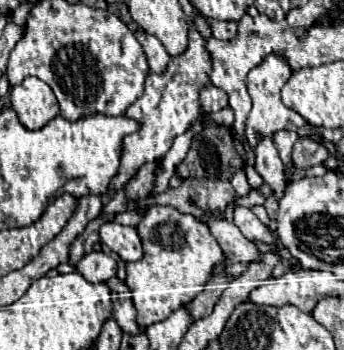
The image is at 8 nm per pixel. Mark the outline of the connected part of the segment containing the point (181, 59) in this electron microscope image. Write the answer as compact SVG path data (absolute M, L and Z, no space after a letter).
M192 29L188 33L188 49L170 59L168 69L164 73L148 73L144 83L144 95L136 99L124 113L140 123L140 129L132 135L126 135L122 141L122 159L118 171L118 185L126 185L136 171L148 161L160 161L172 147L174 139L186 133L194 121L202 115L198 93L202 87L210 83L208 71L212 71L210 55L206 53L206 41L202 35Z

